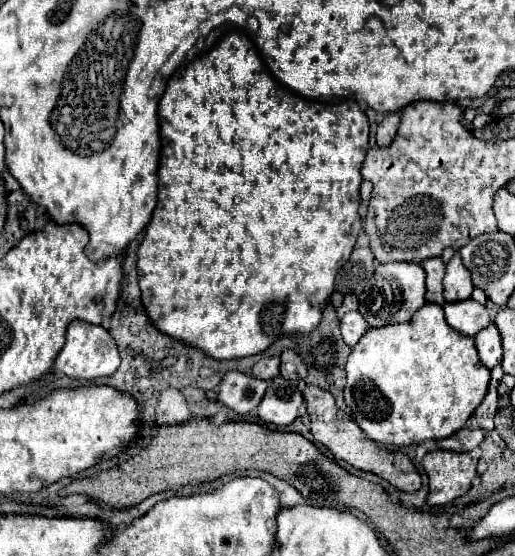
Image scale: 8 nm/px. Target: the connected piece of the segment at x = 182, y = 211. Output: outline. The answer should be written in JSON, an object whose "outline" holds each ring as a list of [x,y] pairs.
{"outline":[[[236,30],[224,34],[212,50],[182,66],[178,74],[180,76],[172,74],[172,78],[168,80],[166,92],[158,104],[162,144],[158,164],[158,204],[150,224],[146,226],[146,236],[138,248],[142,302],[152,322],[156,322],[156,326],[160,326],[160,330],[164,330],[166,334],[174,334],[174,338],[180,338],[190,346],[204,350],[216,360],[244,358],[264,352],[270,344],[286,334],[312,332],[318,326],[320,314],[334,290],[334,278],[350,256],[358,232],[362,230],[362,222],[358,216],[358,192],[362,182],[360,166],[364,162],[364,154],[368,152],[368,118],[356,100],[322,104],[290,92],[268,72],[252,40]]]}

